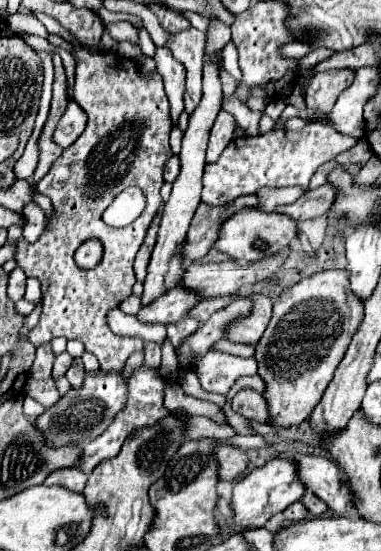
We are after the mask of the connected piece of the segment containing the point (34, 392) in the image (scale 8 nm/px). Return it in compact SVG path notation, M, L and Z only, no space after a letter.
M29 377L27 383L25 383L25 389L23 389L23 395L35 399L43 407L51 407L51 405L55 405L59 401L59 391L57 391L53 379L35 381L35 379Z

